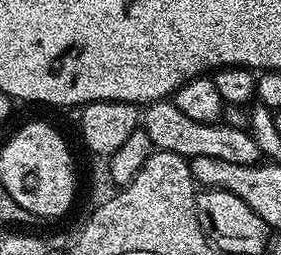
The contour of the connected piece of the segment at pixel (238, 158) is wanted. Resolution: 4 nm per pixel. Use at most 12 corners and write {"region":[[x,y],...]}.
{"region":[[150,103],[141,129],[155,150],[229,164],[261,158],[250,129],[189,120]]}

